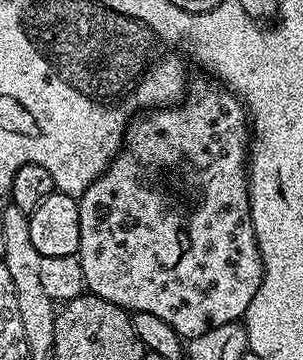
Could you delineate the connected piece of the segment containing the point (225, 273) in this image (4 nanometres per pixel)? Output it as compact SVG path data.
M215 80L207 81L211 82L197 83L192 88L191 95L189 95L189 90L186 97L178 104L151 108L142 116L136 117L128 125L122 149L111 161L111 165L77 198L81 220L78 256L81 260L81 268L85 272L87 290L113 304L122 306L128 312L149 312L149 316L157 316L157 320L165 320L165 324L169 324L169 328L173 328L184 340L200 338L202 334L213 328L221 328L221 324L240 321L246 315L253 296L257 296L257 288L261 288L263 279L263 258L259 255L259 245L255 242L255 233L251 223L251 206L247 203L249 200L247 191L249 147L253 137L247 107L226 86Z

